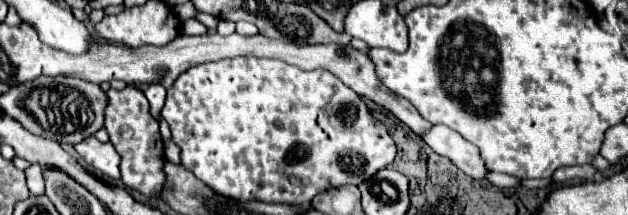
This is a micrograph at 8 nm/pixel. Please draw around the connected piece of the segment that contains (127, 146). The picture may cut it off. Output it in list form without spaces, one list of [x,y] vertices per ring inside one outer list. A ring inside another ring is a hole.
[[[126,86],[124,90],[106,90],[108,106],[106,106],[106,122],[104,128],[110,136],[112,146],[120,154],[120,172],[122,182],[130,188],[146,196],[158,196],[162,190],[162,182],[166,182],[162,164],[164,164],[164,142],[158,132],[158,122],[150,114],[150,104],[142,90],[134,86]]]

